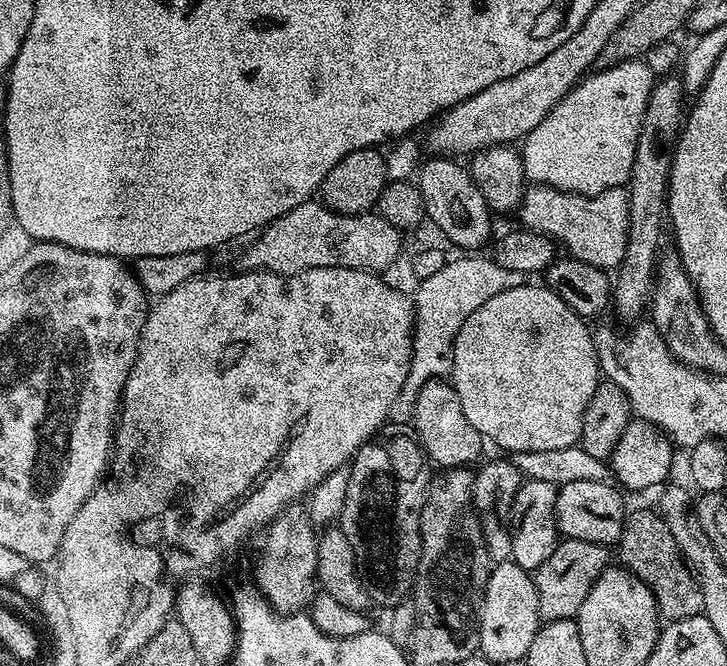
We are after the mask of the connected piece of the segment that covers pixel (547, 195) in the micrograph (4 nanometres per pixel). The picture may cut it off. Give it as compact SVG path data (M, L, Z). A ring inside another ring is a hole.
M536 184L525 191L523 201L518 209L519 223L529 232L540 232L550 237L569 257L581 260L595 268L615 270L620 267L626 254L628 242L628 190L627 187L608 188L597 196L583 196L577 192L563 192L549 184Z

